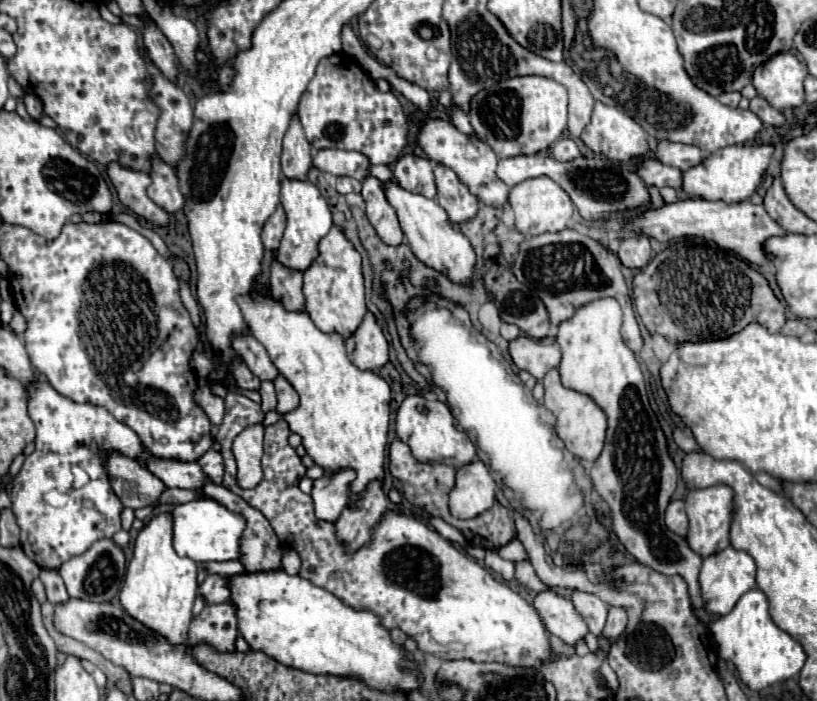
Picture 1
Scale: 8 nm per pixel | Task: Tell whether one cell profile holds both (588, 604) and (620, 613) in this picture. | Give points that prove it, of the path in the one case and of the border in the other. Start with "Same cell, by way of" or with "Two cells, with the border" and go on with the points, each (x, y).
Two cells, with the border (609, 606), (609, 613), (605, 626), (605, 636), (609, 637), (612, 641)

